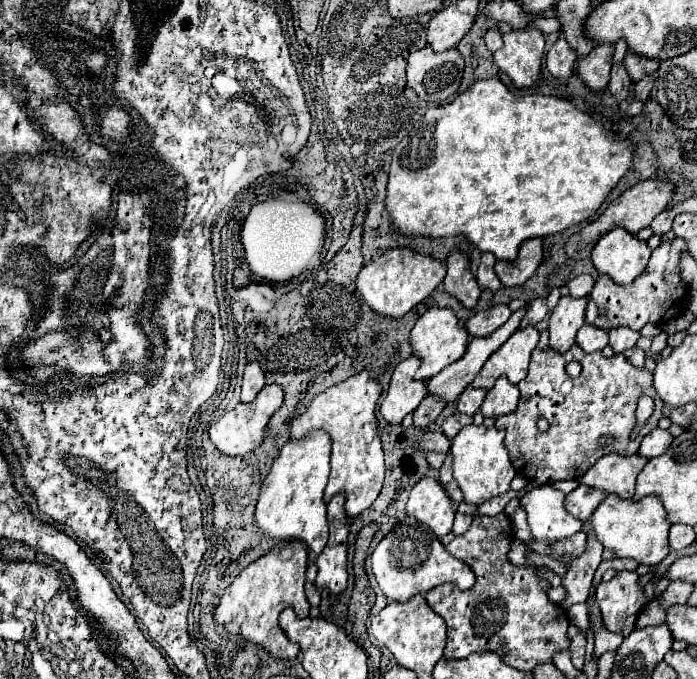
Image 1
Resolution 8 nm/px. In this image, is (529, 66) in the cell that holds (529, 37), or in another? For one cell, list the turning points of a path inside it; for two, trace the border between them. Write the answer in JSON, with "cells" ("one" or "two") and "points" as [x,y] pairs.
{"cells":"one","points":[[525,52]]}

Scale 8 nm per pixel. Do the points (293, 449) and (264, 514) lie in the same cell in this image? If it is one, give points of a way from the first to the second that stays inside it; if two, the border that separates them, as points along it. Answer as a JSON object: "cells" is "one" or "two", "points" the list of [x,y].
{"cells":"one","points":[[264,511]]}

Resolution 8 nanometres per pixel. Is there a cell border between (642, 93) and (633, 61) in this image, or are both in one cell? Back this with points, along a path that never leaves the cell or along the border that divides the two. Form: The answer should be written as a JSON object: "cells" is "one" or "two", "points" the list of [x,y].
{"cells":"two","points":[[635,82],[640,81],[640,78],[643,78],[644,74],[655,75]]}

